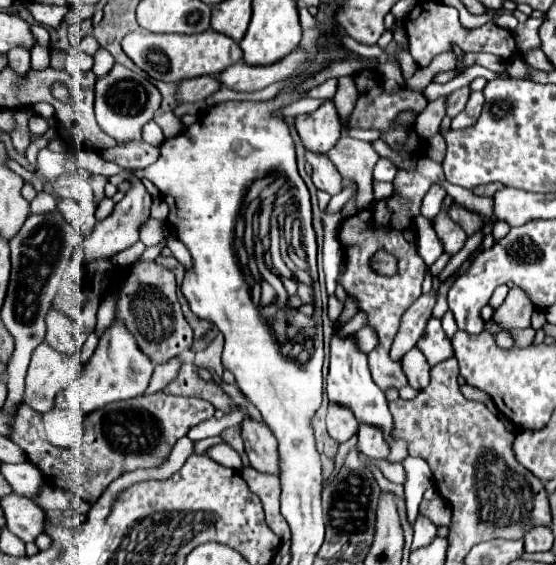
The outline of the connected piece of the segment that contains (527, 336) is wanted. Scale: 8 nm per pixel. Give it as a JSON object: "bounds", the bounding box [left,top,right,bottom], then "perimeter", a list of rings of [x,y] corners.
{"bounds":[509,327,535,347],"perimeter":[[[527,327],[523,331],[509,331],[509,335],[513,337],[513,341],[515,341],[517,347],[527,347],[527,345],[531,345],[535,331],[531,327]]]}

